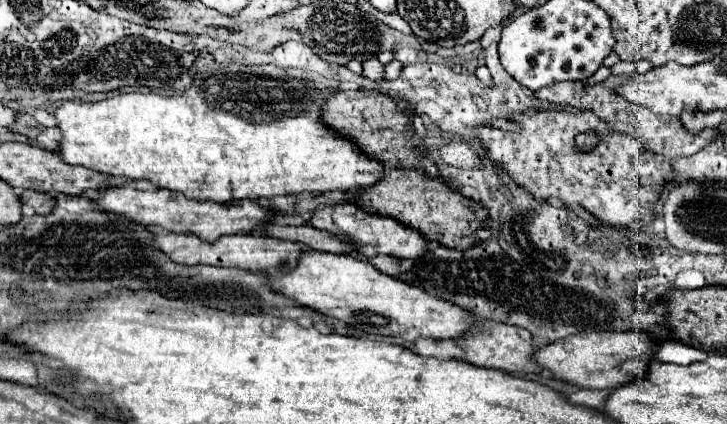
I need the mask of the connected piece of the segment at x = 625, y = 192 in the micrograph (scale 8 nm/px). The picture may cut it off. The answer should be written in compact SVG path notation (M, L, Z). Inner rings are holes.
M591 111L583 113L537 113L537 115L517 115L513 119L517 123L519 131L503 131L497 127L479 127L481 145L487 149L487 157L495 161L503 171L507 171L517 185L523 185L533 193L535 199L549 199L557 197L565 207L583 207L585 211L593 213L599 221L609 225L633 225L635 221L651 221L653 219L653 205L657 203L657 197L661 193L661 187L667 179L673 177L671 165L667 161L657 161L651 151L643 149L641 141L615 133L607 129L607 123L599 121L599 117L593 117ZM595 131L603 139L593 151L581 153L575 147L575 135Z

